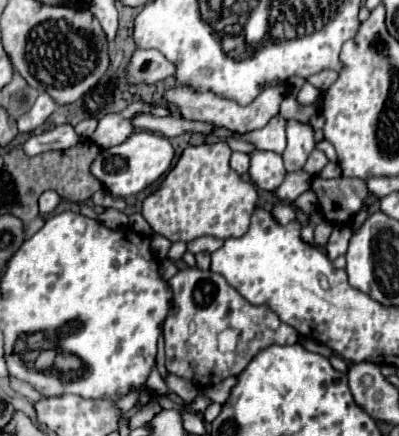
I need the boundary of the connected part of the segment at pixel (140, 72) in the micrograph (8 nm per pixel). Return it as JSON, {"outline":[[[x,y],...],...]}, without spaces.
{"outline":[[[136,50],[128,66],[130,84],[138,84],[138,82],[154,84],[174,74],[176,74],[176,64],[166,60],[166,56],[158,50]]]}

